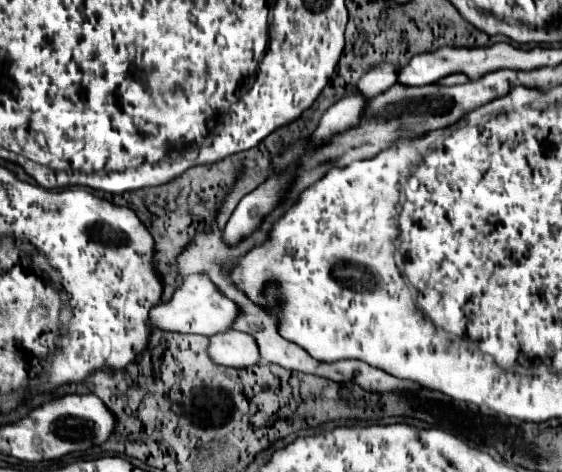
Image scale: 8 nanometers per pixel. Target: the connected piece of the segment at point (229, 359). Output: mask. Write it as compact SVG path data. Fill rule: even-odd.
M222 332L210 338L210 356L214 362L234 368L246 368L262 364L262 358L258 356L258 346L254 344L252 336L246 336L246 332Z

